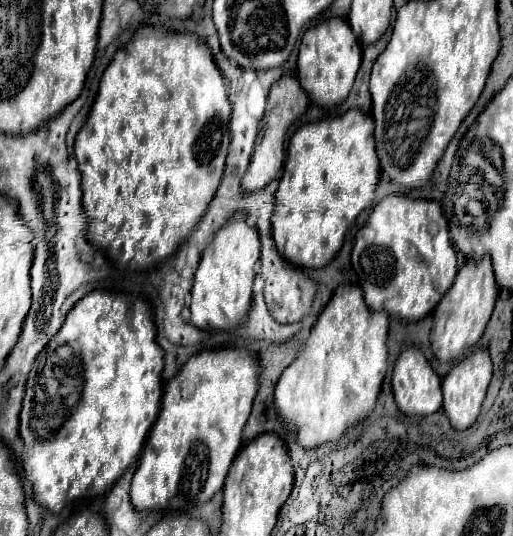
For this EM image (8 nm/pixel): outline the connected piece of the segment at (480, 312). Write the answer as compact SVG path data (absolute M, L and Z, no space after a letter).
M483 256L481 260L467 260L459 268L453 286L447 290L447 294L441 298L441 302L433 312L433 328L431 328L433 354L441 362L447 362L463 354L467 348L475 346L491 318L495 300L497 300L497 282L493 276L491 258Z

